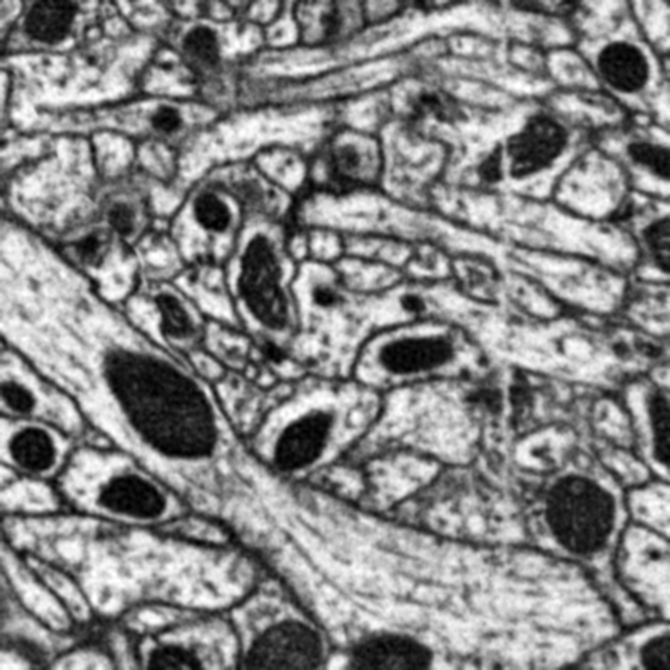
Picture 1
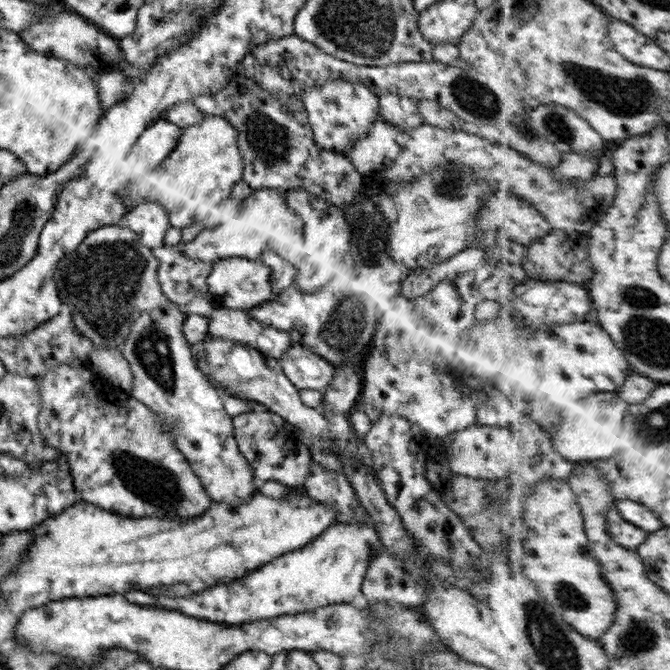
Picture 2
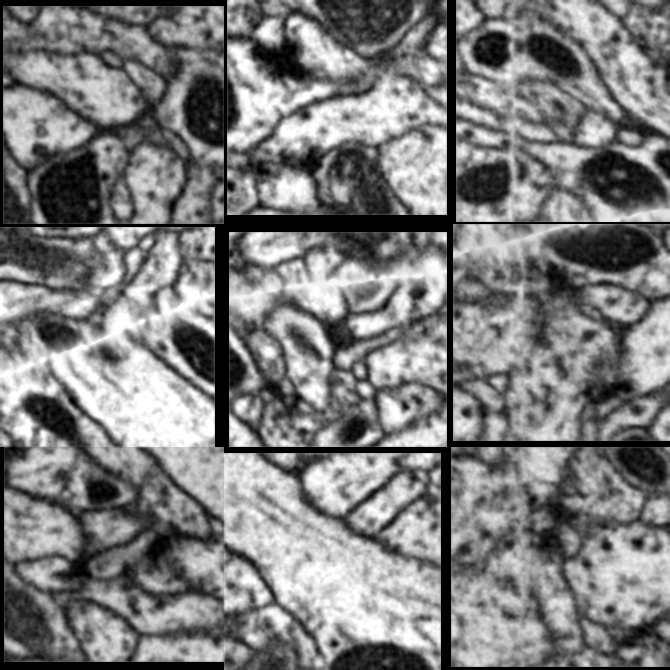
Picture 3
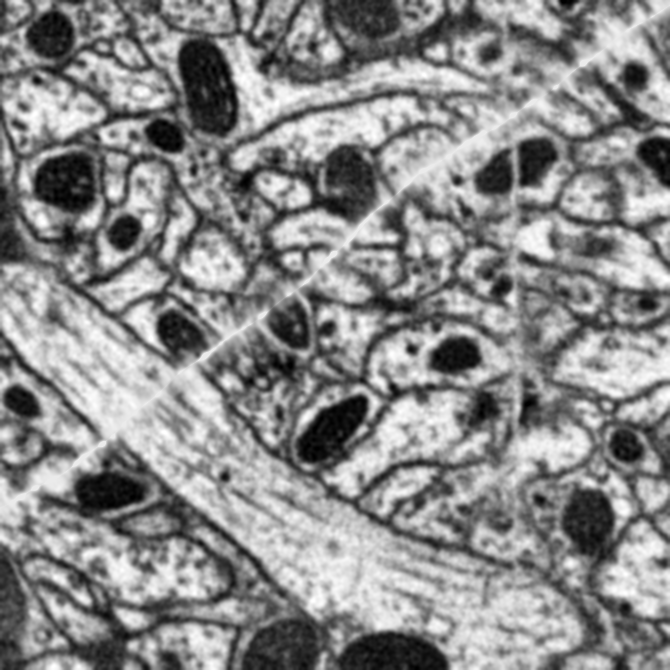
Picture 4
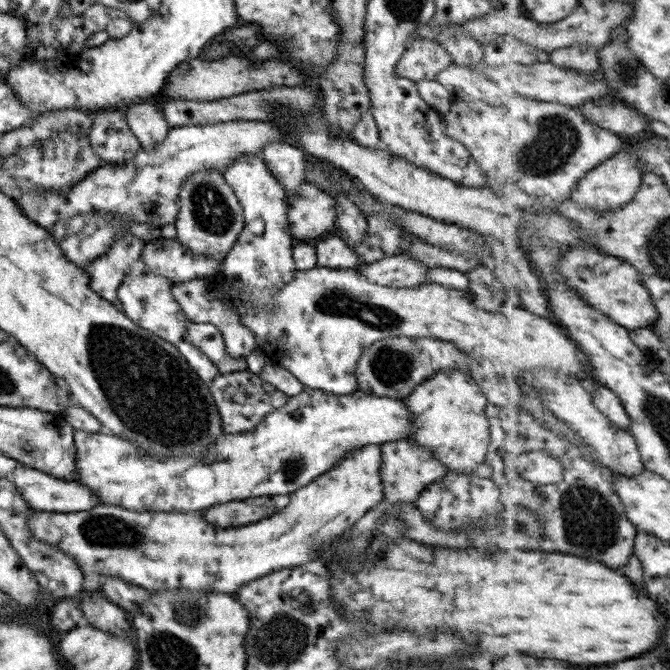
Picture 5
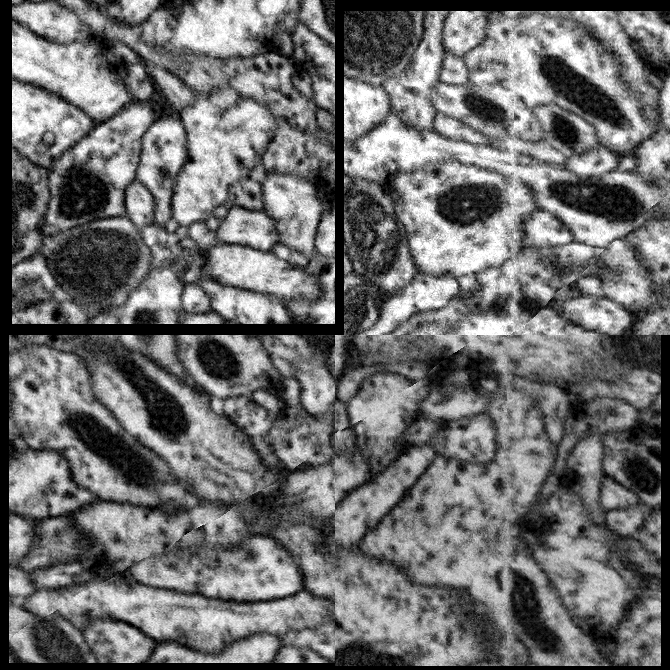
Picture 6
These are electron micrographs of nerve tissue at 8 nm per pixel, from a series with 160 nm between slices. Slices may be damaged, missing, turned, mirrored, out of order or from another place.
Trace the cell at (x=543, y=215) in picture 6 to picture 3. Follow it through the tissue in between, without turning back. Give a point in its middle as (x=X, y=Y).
(x=567, y=209)

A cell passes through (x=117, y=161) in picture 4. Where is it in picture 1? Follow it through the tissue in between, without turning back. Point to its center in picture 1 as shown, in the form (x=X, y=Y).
(x=114, y=153)

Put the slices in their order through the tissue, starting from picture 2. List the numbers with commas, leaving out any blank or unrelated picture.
2, 6, 3, 4, 1, 5

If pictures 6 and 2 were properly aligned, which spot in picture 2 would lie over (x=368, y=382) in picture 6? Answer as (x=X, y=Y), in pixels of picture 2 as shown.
(x=389, y=386)

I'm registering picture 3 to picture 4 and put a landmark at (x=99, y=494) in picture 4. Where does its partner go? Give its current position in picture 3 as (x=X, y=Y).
(x=104, y=487)

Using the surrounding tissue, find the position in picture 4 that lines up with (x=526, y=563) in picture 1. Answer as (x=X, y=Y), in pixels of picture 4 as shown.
(x=536, y=568)

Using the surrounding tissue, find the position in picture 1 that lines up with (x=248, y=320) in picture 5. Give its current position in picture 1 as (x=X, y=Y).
(x=243, y=311)

